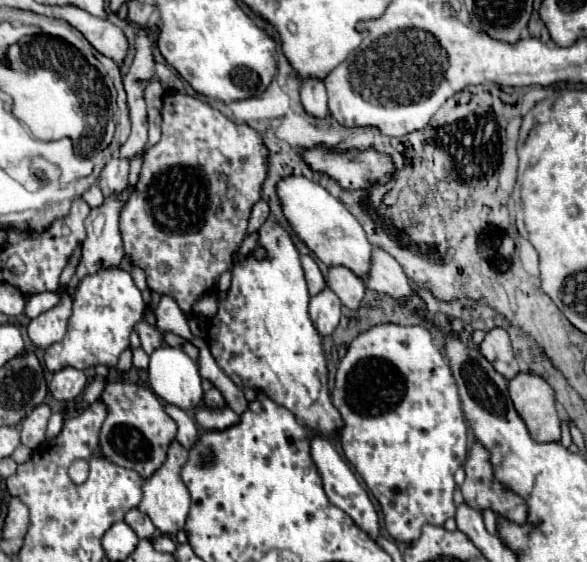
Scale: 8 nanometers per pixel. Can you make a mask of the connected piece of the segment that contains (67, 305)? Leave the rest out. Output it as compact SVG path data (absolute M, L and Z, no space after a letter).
M64 294L56 308L32 318L28 324L28 336L34 342L34 346L46 350L50 344L60 342L66 334L70 314L72 314L72 300L68 300L68 294Z

